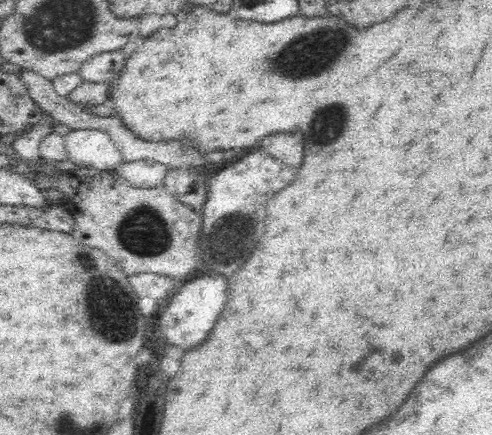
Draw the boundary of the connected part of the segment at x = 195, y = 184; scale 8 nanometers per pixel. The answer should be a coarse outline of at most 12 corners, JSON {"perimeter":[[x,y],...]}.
{"perimeter":[[172,169],[163,184],[184,205],[202,211],[208,176]]}

